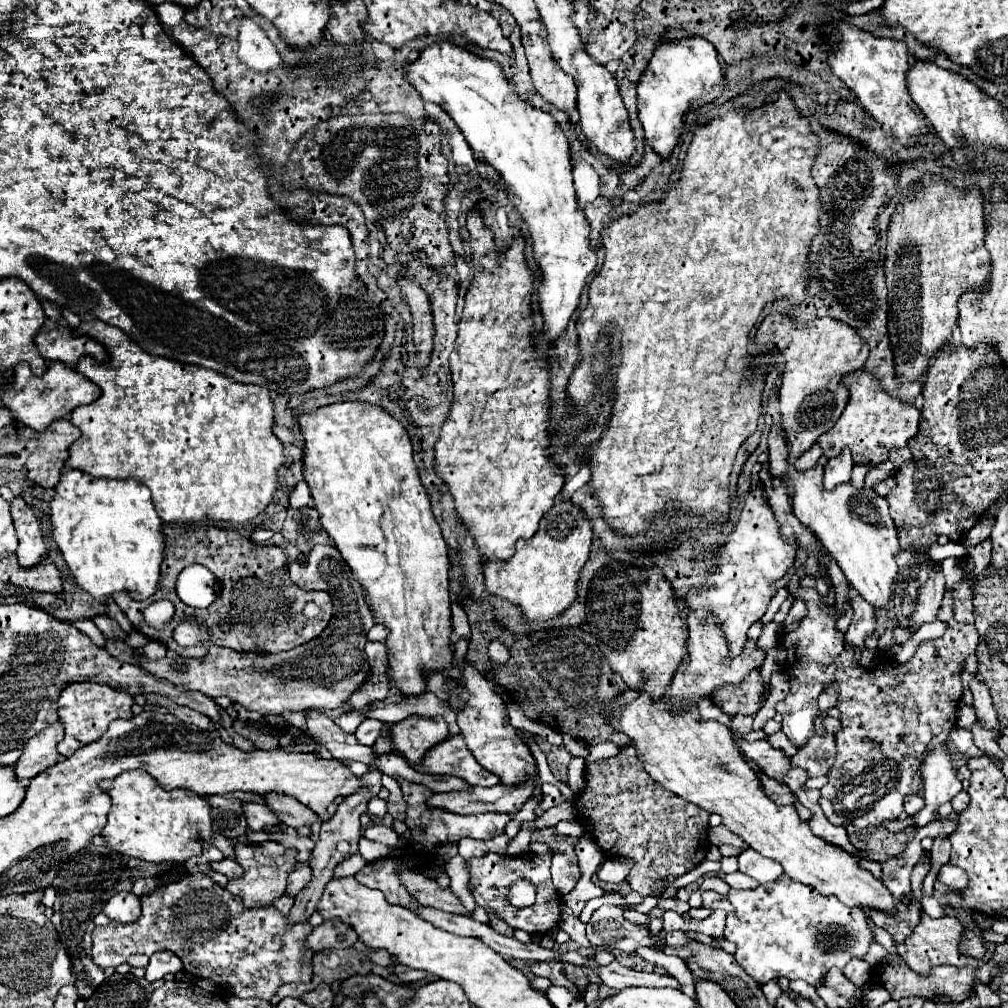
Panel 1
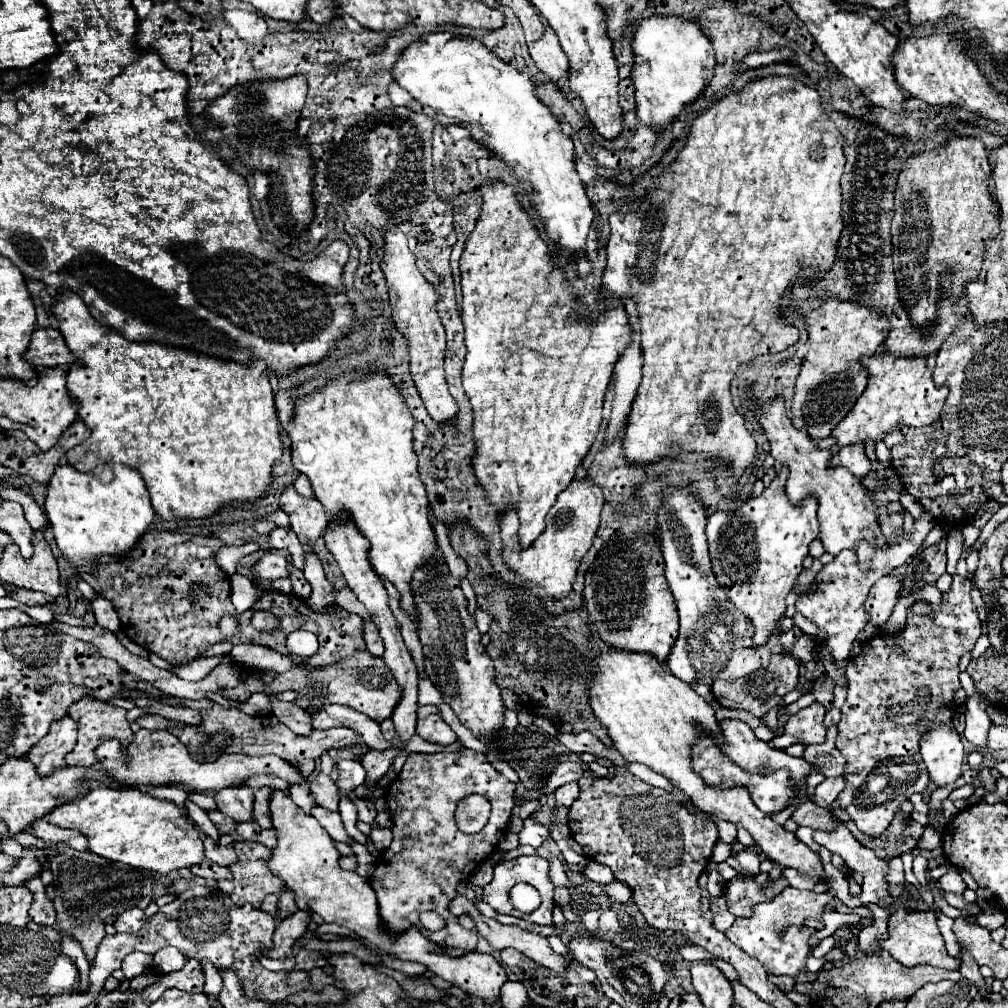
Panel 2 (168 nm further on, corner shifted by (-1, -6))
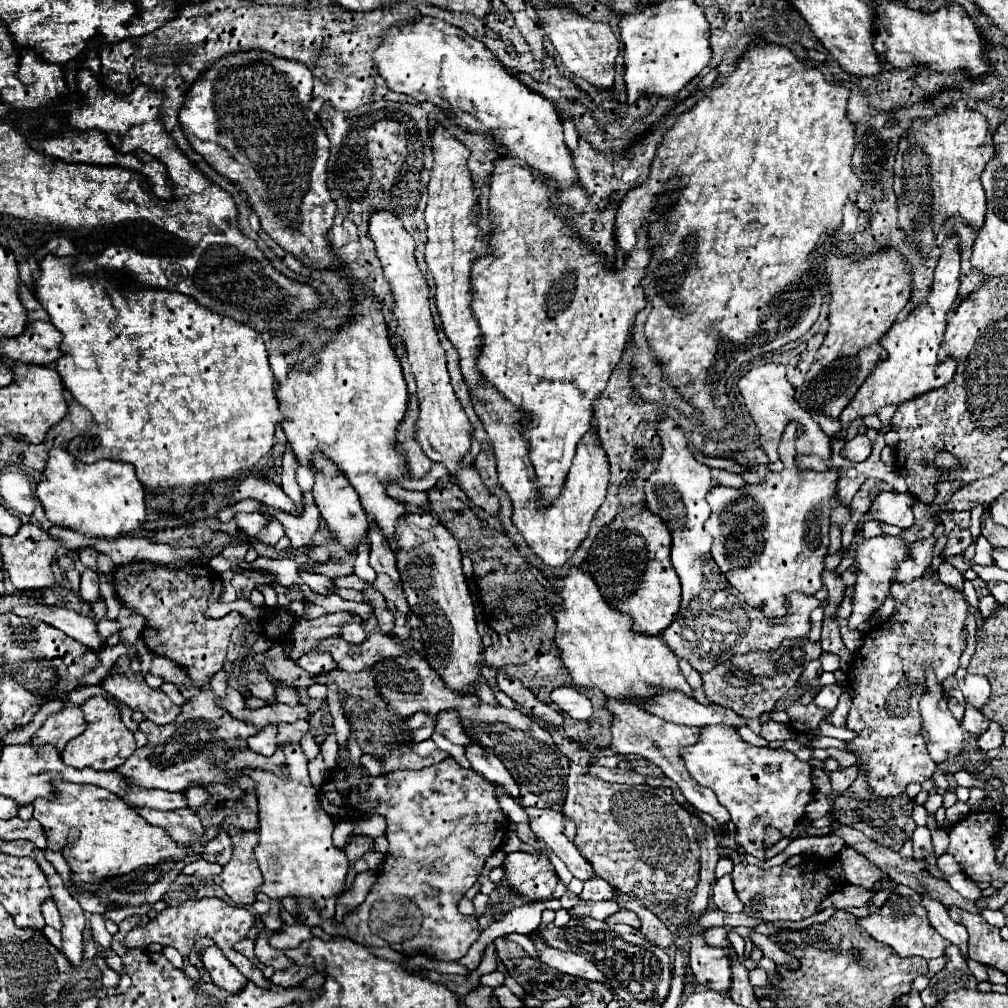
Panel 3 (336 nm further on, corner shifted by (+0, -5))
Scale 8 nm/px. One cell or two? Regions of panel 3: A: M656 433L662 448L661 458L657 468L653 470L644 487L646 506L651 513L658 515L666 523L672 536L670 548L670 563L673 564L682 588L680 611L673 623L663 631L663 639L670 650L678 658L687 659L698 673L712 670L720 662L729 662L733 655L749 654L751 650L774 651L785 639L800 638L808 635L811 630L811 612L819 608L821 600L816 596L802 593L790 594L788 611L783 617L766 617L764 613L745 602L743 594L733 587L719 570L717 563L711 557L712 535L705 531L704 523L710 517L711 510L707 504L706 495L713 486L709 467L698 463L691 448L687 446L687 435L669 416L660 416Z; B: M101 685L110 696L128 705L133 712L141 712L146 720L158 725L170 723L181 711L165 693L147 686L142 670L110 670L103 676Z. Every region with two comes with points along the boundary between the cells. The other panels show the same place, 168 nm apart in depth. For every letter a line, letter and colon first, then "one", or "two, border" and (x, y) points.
A: one
B: one

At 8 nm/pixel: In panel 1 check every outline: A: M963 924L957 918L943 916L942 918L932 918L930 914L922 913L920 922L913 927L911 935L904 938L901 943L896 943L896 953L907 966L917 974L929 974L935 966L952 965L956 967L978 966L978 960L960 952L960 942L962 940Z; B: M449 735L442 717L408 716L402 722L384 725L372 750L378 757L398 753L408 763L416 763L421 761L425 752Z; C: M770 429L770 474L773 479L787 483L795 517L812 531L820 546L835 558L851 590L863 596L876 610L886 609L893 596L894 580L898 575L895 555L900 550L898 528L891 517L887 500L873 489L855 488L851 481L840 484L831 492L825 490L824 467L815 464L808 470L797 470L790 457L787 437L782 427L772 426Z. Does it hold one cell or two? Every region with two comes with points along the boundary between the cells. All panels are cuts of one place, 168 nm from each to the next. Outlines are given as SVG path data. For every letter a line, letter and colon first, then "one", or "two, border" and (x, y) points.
A: one
B: two, border (389, 724), (391, 742), (396, 752)
C: one

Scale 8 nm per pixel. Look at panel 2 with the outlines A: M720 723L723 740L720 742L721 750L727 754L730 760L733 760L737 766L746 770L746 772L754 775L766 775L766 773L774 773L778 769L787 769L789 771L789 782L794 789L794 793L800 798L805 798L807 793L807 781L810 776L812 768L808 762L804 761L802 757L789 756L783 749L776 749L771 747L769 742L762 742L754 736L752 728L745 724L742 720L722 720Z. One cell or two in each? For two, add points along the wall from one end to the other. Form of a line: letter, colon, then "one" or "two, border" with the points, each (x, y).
A: one

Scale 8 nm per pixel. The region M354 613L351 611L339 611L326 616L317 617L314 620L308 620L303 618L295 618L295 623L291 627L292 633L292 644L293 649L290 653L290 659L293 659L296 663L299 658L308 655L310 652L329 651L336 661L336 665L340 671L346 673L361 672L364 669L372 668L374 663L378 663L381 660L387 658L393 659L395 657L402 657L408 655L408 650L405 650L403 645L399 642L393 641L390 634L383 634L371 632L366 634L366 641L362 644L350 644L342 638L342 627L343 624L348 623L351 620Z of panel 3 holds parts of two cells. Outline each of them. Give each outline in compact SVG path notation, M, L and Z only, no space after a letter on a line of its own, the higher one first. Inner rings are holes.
M339 611L310 621L295 618L291 627L293 649L290 659L296 663L299 658L314 652L321 641L331 637L342 637L343 624L348 623L353 616L351 611Z
M371 632L366 634L366 641L362 644L350 644L342 637L331 637L321 641L315 651L329 651L340 671L361 672L371 669L374 663L381 660L408 655L408 650L389 636L382 632Z

